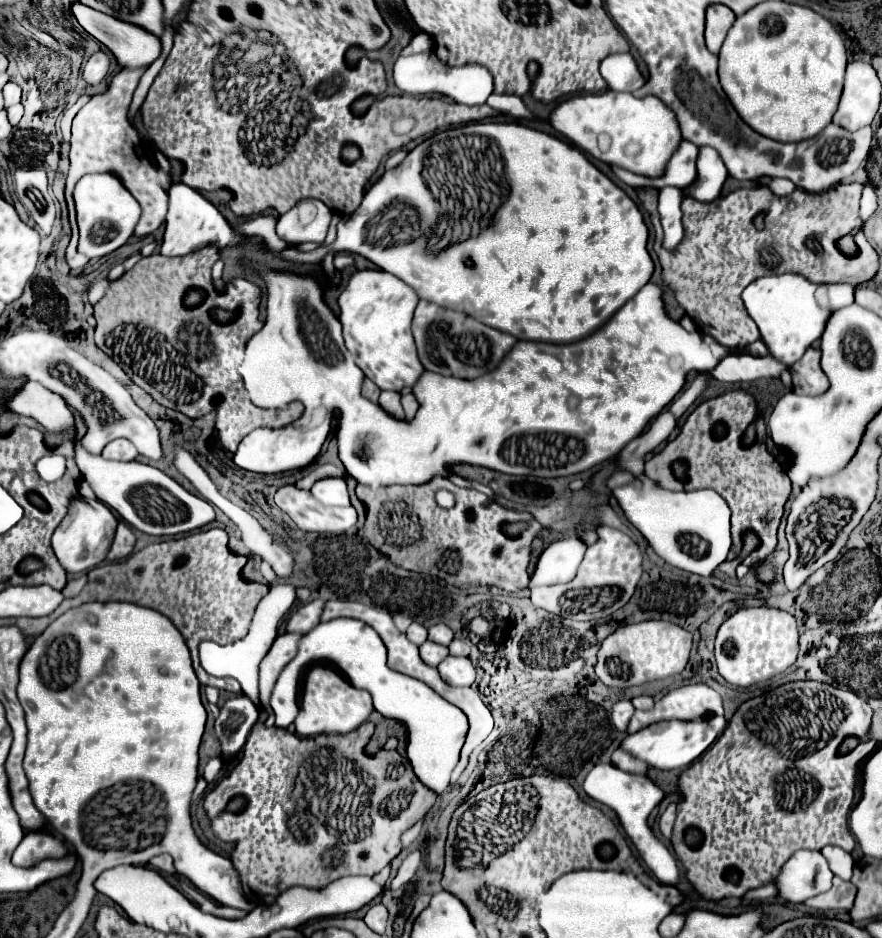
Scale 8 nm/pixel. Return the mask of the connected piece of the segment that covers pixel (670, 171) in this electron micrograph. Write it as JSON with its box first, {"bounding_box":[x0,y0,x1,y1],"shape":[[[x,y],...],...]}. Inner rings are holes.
{"bounding_box":[660,141,698,187],"shape":[[[682,141],[682,151],[676,149],[674,157],[670,157],[666,165],[666,173],[660,177],[662,187],[664,185],[674,185],[674,187],[686,187],[694,179],[694,165],[696,165],[696,155],[698,147],[690,141]]]}

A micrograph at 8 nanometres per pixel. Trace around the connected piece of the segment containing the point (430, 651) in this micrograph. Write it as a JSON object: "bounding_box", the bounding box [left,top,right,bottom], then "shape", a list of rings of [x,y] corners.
{"bounding_box":[420,641,448,667],"shape":[[[424,641],[424,643],[420,645],[420,657],[422,657],[422,661],[424,661],[426,665],[436,667],[446,655],[448,655],[448,647],[438,645],[438,643],[434,643],[434,641]]]}

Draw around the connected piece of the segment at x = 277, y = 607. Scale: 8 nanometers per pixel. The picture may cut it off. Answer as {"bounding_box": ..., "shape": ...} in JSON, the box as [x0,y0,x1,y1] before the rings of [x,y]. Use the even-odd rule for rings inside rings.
{"bounding_box":[200,583,296,711],"shape":[[[276,583],[276,585],[270,585],[270,591],[266,597],[262,597],[262,601],[258,603],[256,607],[256,613],[254,613],[254,619],[252,619],[252,625],[250,625],[250,631],[244,639],[232,643],[232,645],[216,645],[216,643],[200,643],[200,661],[202,661],[202,667],[210,673],[210,675],[216,675],[216,677],[234,677],[240,681],[242,685],[242,695],[250,697],[250,701],[254,703],[254,707],[260,711],[260,691],[258,691],[258,665],[260,661],[264,659],[264,655],[270,651],[274,639],[278,637],[278,625],[282,621],[282,617],[290,611],[292,603],[296,601],[296,595],[294,595],[294,587],[288,585],[288,583]]]}

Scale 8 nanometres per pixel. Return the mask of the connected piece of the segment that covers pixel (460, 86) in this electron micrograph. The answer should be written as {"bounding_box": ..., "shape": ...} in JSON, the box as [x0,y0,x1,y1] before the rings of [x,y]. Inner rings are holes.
{"bounding_box":[394,51,494,105],"shape":[[[434,51],[410,55],[410,57],[398,57],[394,63],[394,83],[402,93],[408,93],[408,95],[438,93],[462,105],[484,105],[488,95],[494,91],[492,75],[486,67],[482,65],[448,67],[436,57]]]}

